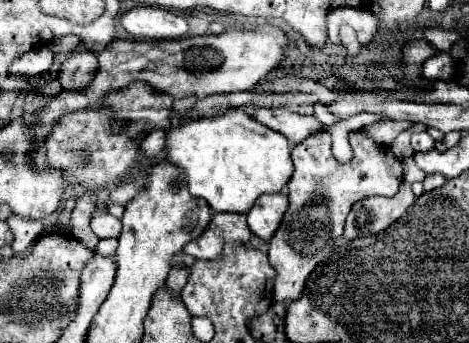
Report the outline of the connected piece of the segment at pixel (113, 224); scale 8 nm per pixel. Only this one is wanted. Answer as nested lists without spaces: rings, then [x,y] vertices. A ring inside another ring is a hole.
[[[96,213],[90,221],[90,227],[100,239],[106,239],[106,237],[118,237],[122,223],[110,213]]]

